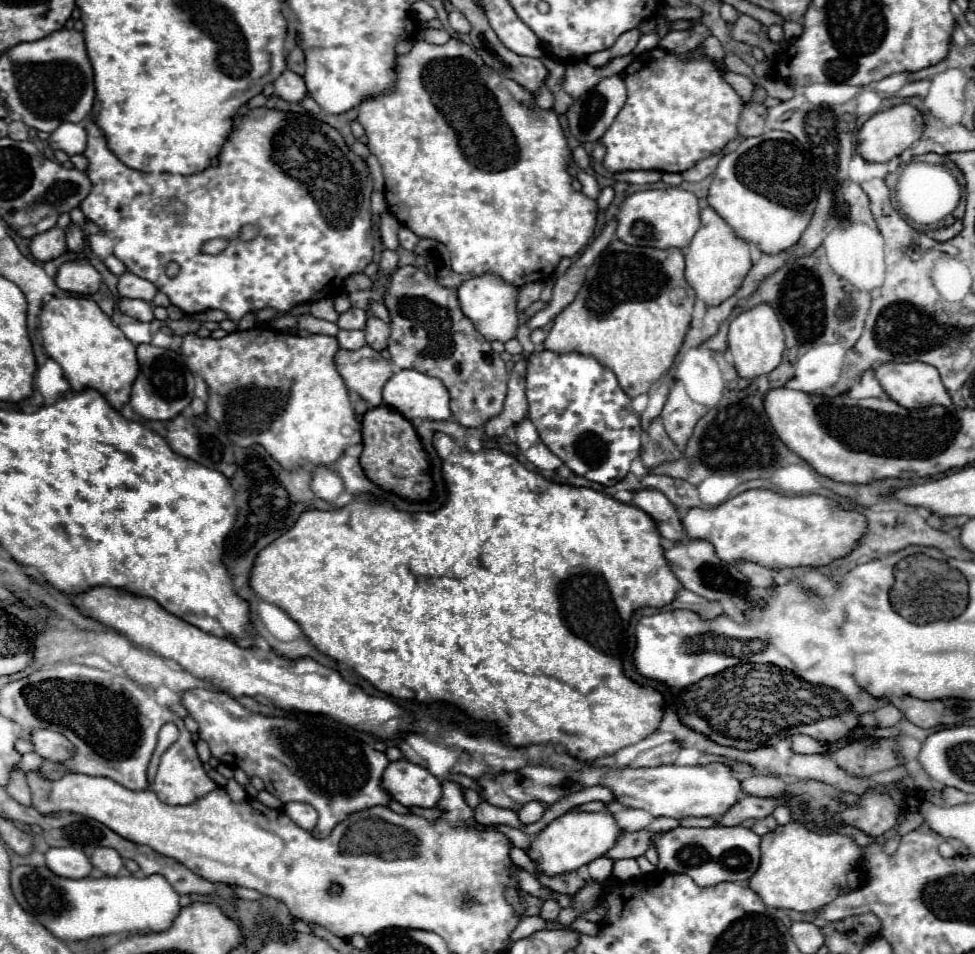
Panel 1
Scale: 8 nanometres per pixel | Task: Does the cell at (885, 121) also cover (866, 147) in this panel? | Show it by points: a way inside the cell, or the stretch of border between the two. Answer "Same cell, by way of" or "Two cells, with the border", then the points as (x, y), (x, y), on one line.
Same cell, by way of (869, 147)

